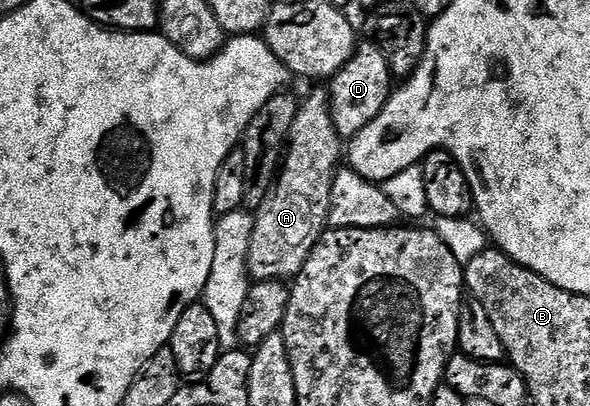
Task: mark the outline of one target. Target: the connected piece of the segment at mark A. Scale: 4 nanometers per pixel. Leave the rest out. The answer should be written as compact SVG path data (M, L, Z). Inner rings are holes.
M321 86L314 88L317 89L306 100L300 101L295 114L295 122L289 131L281 170L277 173L277 183L273 185L273 189L269 191L265 201L255 209L251 246L247 254L249 275L254 281L288 281L290 278L296 278L303 270L311 250L320 242L322 234L327 230L329 208L333 204L331 202L331 186L343 160L343 141L335 130L335 122L331 122L328 91Z

